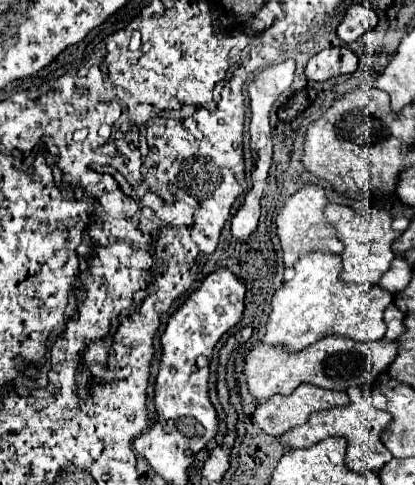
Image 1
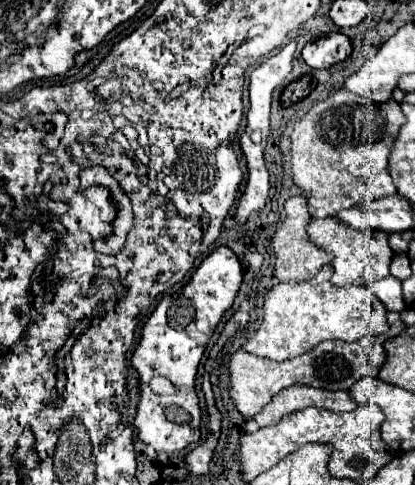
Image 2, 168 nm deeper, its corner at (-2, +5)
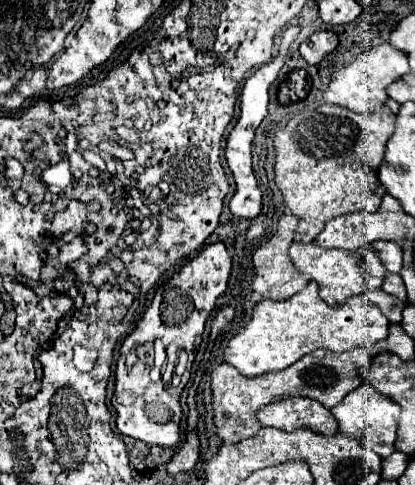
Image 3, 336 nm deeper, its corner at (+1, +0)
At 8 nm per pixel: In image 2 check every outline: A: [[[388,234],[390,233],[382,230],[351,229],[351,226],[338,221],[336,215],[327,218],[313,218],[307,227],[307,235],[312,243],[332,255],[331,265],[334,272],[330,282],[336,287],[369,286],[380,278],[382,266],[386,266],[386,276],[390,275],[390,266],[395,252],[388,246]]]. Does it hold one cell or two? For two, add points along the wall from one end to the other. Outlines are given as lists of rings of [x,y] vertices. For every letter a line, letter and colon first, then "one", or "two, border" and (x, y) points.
A: one

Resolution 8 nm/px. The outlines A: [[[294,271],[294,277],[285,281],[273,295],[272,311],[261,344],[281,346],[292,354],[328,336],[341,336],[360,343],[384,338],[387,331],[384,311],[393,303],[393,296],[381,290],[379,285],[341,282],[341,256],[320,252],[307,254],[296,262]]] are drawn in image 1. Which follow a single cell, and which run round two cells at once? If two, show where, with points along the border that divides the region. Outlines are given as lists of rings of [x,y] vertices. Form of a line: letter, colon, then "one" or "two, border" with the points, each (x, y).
A: one

